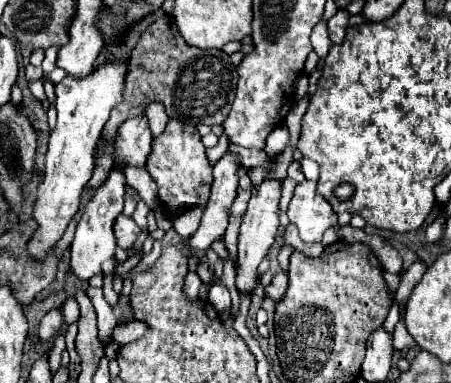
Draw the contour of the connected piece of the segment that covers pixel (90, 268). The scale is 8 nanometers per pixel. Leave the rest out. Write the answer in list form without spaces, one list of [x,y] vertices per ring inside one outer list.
[[[112,169],[108,181],[100,189],[96,189],[94,197],[84,207],[84,215],[78,221],[76,235],[70,245],[70,269],[80,281],[88,281],[92,275],[100,273],[102,263],[114,257],[116,241],[114,241],[114,233],[112,233],[112,221],[122,213],[124,185],[126,185],[124,173],[120,173],[120,169]]]

